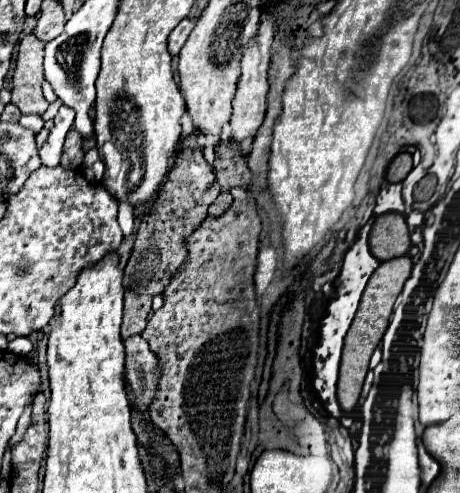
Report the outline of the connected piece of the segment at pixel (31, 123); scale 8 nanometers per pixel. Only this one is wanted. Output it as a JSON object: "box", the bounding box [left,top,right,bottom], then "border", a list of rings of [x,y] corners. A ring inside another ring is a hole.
{"box":[18,115,44,133],"border":[[[22,115],[18,123],[20,123],[22,127],[26,127],[26,129],[34,131],[34,133],[38,133],[38,131],[44,127],[44,121],[42,121],[42,117],[38,117],[38,115]]]}

